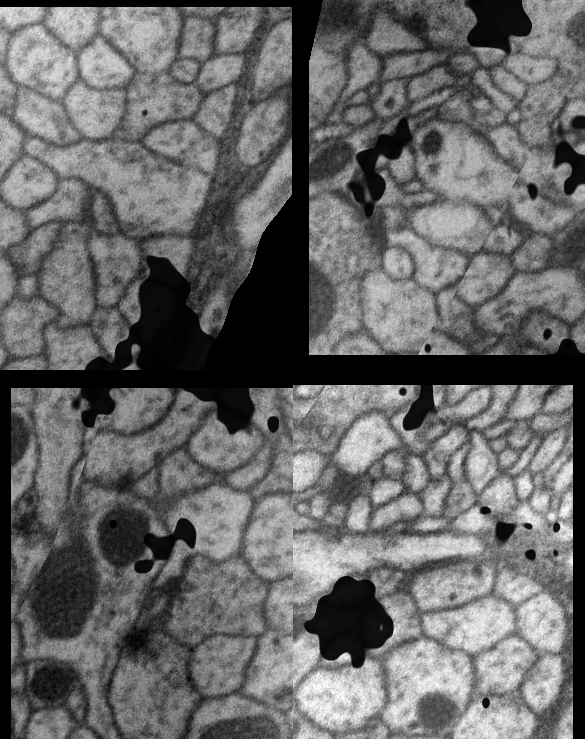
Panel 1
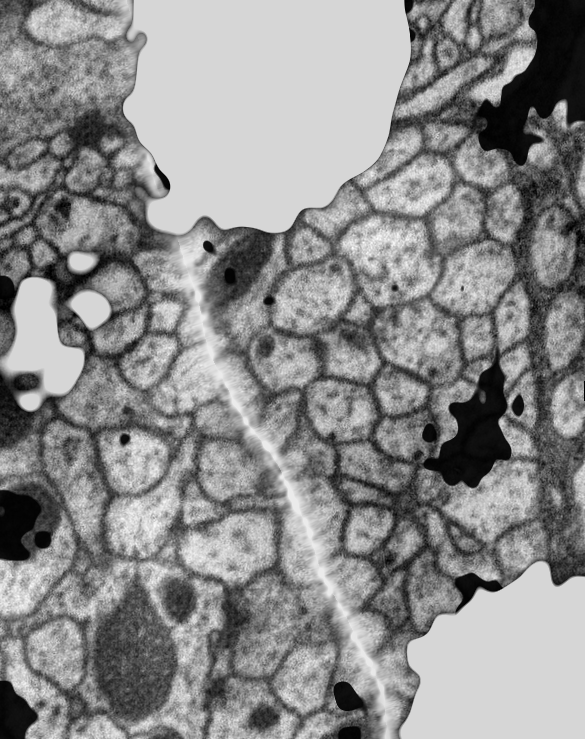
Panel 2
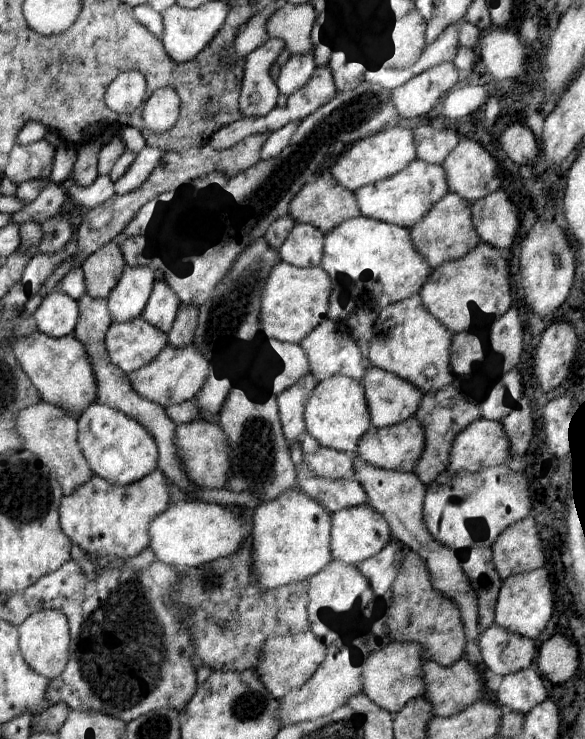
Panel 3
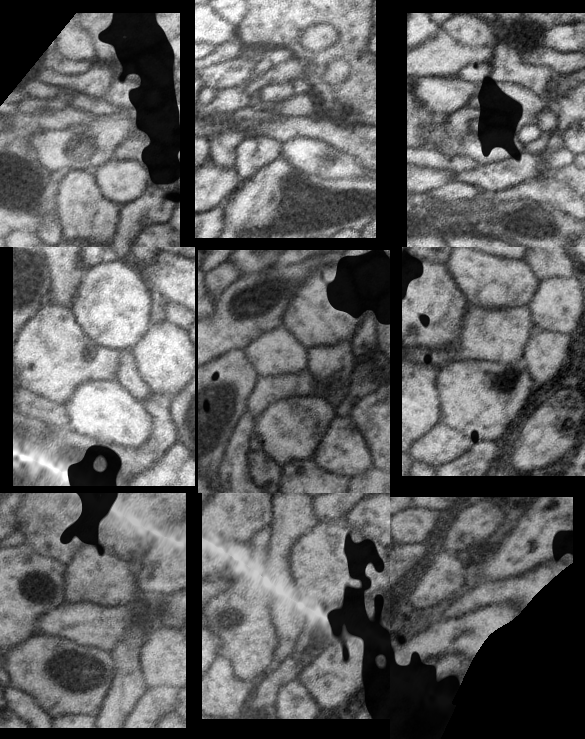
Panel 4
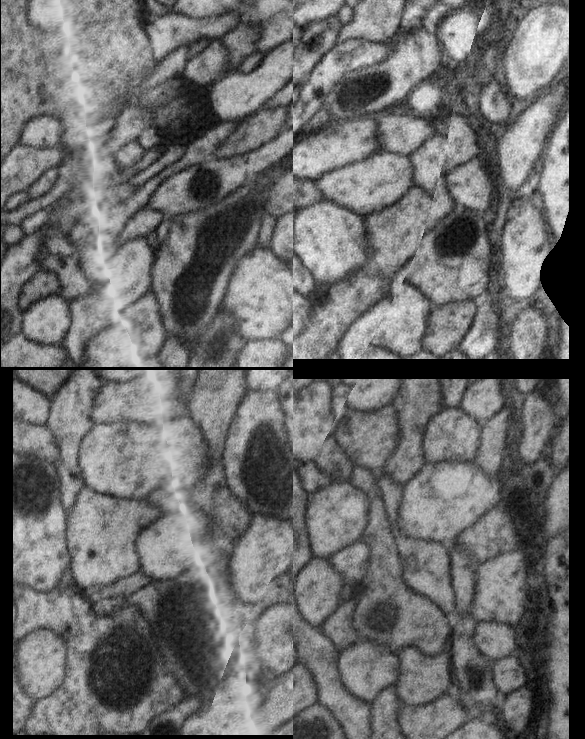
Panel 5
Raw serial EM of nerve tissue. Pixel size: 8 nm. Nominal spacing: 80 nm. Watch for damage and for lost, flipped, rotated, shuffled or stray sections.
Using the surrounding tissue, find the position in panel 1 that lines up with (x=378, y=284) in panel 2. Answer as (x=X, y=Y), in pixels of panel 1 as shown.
(x=396, y=701)

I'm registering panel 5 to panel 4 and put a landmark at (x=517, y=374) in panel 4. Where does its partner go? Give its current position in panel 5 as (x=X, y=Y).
(x=467, y=221)

